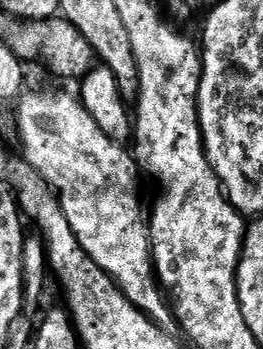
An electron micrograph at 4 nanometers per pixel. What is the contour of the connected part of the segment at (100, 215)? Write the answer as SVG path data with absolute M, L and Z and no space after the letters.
M29 92L16 101L17 107L17 132L21 135L21 144L25 160L31 166L35 166L35 170L39 170L39 174L50 184L54 192L61 197L61 205L63 206L63 214L67 214L67 222L71 222L71 230L75 230L75 234L83 250L86 251L99 267L103 267L107 273L116 281L122 292L127 298L141 311L145 312L159 327L169 330L172 329L172 324L175 324L175 312L171 307L170 301L167 299L166 293L163 291L153 266L153 244L149 240L149 225L147 223L147 212L141 209L141 184L137 181L139 177L139 165L129 152L118 141L107 138L107 134L103 134L103 130L99 130L99 125L96 124L95 118L91 118L91 114L87 111L76 95L73 96L69 92Z

